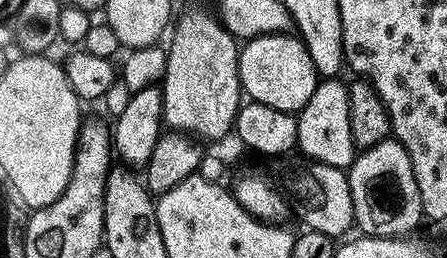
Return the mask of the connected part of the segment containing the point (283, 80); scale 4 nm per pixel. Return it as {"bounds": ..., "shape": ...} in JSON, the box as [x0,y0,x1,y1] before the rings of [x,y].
{"bounds":[239,32,319,113],"shape":[[[287,32],[250,37],[240,46],[239,53],[242,58],[253,57],[253,62],[243,69],[243,89],[252,100],[267,103],[267,107],[279,107],[279,111],[300,113],[319,80],[315,63],[311,63],[311,55],[300,36]]]}

